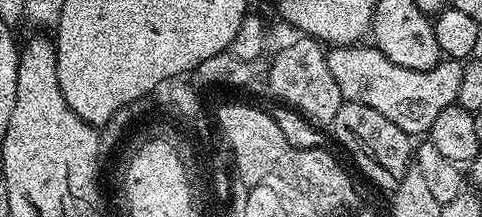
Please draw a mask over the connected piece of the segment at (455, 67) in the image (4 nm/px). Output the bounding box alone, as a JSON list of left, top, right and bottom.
[326,45,463,137]

